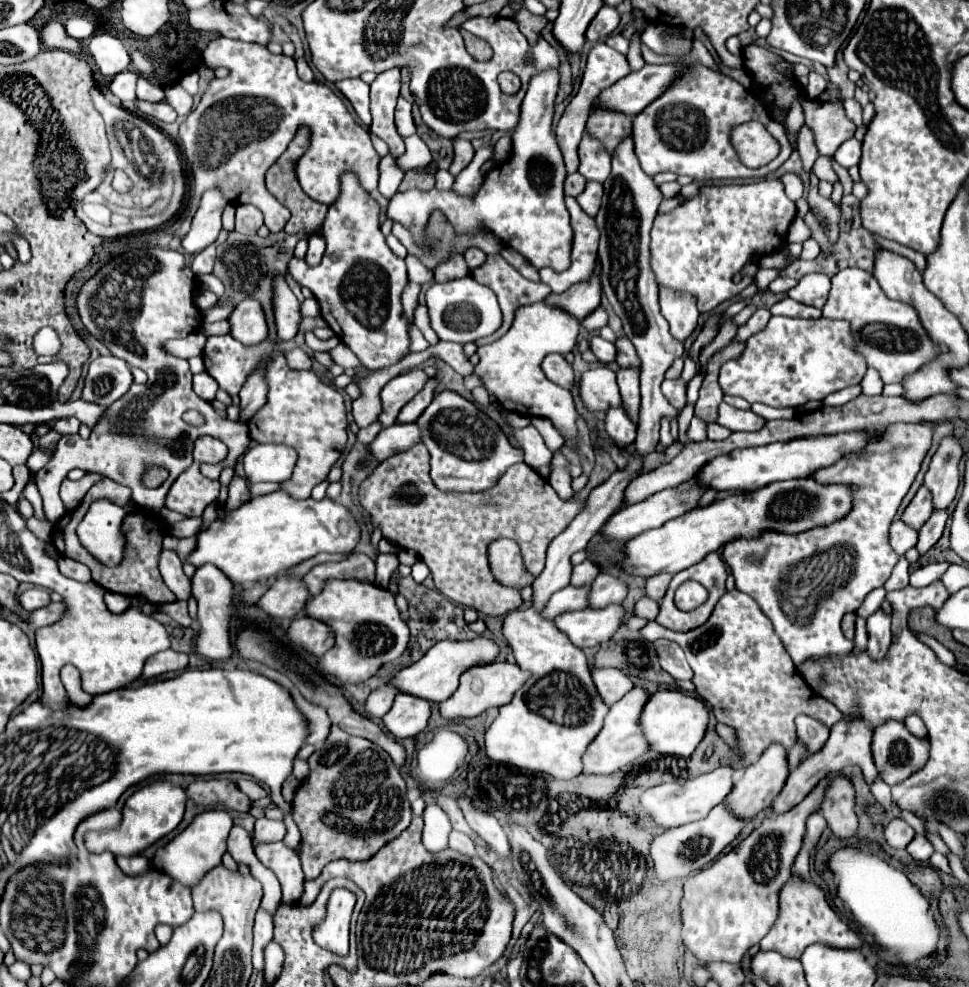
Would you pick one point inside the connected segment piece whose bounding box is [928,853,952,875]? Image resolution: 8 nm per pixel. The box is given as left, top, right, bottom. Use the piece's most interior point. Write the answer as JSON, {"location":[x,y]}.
{"location":[937,861]}

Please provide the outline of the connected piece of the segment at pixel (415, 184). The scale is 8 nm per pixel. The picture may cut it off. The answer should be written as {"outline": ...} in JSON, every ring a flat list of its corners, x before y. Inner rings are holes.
{"outline":[[412,169,405,172,404,179,398,191,404,192,406,189,422,189,422,191,430,191,434,187,434,175,424,173,422,169]]}

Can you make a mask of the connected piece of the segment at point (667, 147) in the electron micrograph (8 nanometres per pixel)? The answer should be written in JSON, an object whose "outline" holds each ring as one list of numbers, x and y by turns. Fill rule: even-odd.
{"outline":[[690,65,684,69,686,73,680,77,680,81,676,81,664,95,660,95,660,99,652,101,642,113,634,117,634,153,640,161,640,167,650,177,662,171,672,171,676,175,690,175,700,181,760,179,774,173,790,157,792,149,786,133,782,125,770,115,768,105,762,99,750,95,750,91,746,93,738,81,702,65],[748,121,760,121,780,145,778,159,770,161,766,167,744,167,736,155,736,149,730,145,730,131,736,125]]}

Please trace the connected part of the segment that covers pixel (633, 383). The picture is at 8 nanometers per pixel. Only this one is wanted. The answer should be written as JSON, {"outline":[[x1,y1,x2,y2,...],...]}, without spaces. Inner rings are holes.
{"outline":[[620,369,618,373,618,387,624,403,626,415,638,425,638,411,640,411,640,371,636,369]]}

